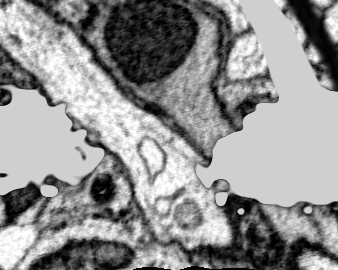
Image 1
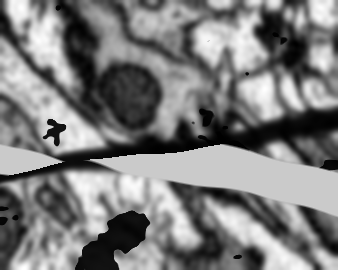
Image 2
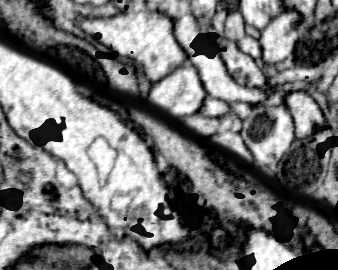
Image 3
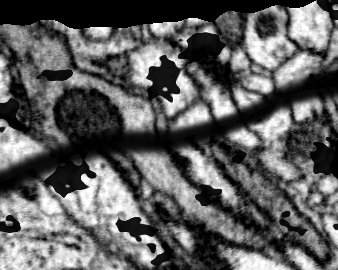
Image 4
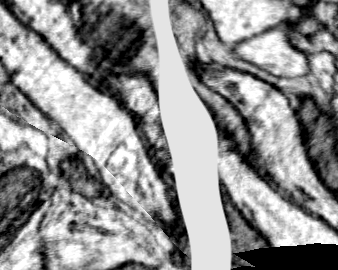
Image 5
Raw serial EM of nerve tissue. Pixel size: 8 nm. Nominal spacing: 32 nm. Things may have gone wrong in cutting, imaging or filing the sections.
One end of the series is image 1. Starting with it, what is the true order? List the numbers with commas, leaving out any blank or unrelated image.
1, 3, 4, 2, 5

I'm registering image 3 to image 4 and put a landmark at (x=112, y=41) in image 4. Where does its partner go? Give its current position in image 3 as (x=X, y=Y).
(x=102, y=6)

